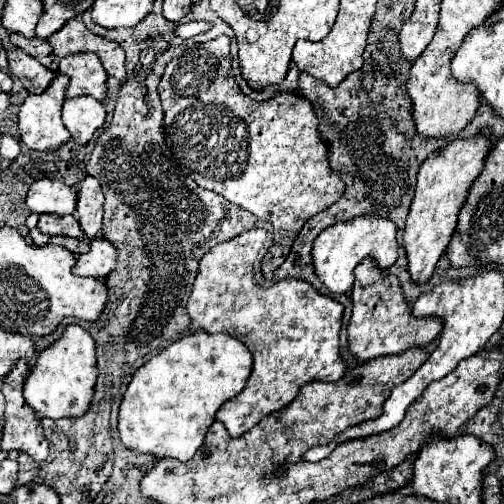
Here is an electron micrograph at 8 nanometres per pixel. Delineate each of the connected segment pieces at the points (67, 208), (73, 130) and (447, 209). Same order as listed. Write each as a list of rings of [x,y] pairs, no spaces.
[[[41,178],[29,188],[27,208],[37,214],[73,214],[77,208],[77,190],[57,178]]]
[[[93,96],[67,98],[63,106],[63,124],[69,130],[71,138],[79,144],[87,144],[93,134],[105,124],[105,108]]]
[[[485,132],[485,136],[453,140],[445,148],[441,148],[441,152],[433,152],[433,156],[425,160],[425,164],[421,164],[417,174],[415,198],[403,234],[403,246],[409,258],[409,274],[415,282],[425,284],[431,278],[437,260],[451,242],[459,210],[469,196],[469,188],[473,180],[483,172],[485,160],[493,146],[495,142],[489,140],[489,132]]]

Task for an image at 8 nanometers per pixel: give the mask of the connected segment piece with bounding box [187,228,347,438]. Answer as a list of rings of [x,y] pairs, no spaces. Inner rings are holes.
[[[257,228],[257,230],[247,230],[241,236],[221,242],[215,248],[211,248],[201,258],[193,294],[187,304],[187,312],[197,328],[201,328],[209,334],[225,332],[225,334],[241,340],[253,352],[253,372],[249,376],[245,390],[239,396],[227,400],[217,412],[217,420],[225,424],[227,432],[233,438],[251,430],[265,416],[287,408],[297,398],[303,384],[313,382],[313,380],[335,382],[347,370],[347,364],[343,362],[341,348],[339,348],[343,306],[335,298],[319,294],[309,282],[297,280],[297,278],[281,280],[281,284],[275,284],[273,288],[263,288],[255,282],[253,260],[257,258],[265,240],[267,240],[267,232]]]

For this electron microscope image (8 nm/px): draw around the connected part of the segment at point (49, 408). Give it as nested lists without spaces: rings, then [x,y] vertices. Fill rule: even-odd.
[[[67,326],[55,344],[39,352],[37,364],[25,380],[25,402],[37,412],[39,418],[79,418],[91,406],[97,376],[95,340],[81,326]]]

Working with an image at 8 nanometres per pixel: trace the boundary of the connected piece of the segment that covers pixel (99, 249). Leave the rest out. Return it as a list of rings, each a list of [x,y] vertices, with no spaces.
[[[95,238],[91,242],[91,250],[87,254],[77,256],[75,272],[81,276],[105,278],[109,272],[113,272],[115,266],[117,266],[117,248],[105,238]]]

